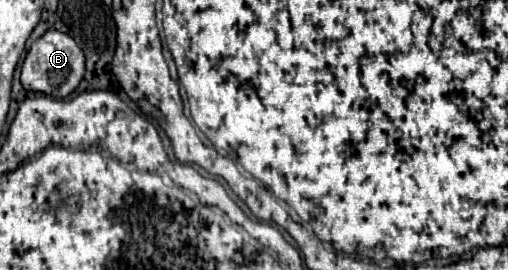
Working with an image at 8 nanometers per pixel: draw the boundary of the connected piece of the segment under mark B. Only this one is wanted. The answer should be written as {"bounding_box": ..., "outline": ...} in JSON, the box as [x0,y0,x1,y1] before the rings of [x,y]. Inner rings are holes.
{"bounding_box":[20,30,86,98],"outline":[[[48,30],[28,50],[28,56],[26,56],[24,66],[22,66],[20,80],[22,80],[22,86],[26,90],[44,92],[44,94],[54,96],[54,98],[66,98],[80,84],[80,80],[84,76],[84,70],[86,70],[84,62],[86,62],[84,60],[84,52],[74,42],[74,38],[70,38],[68,34],[64,34],[60,30]]]}

